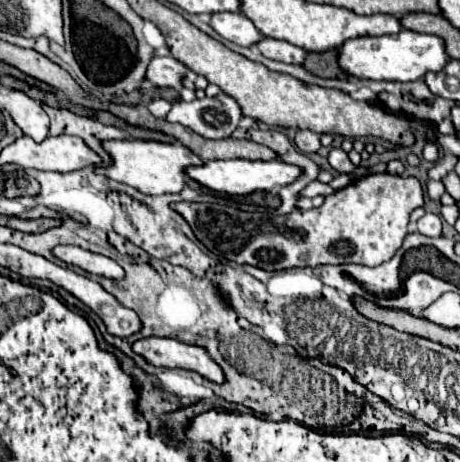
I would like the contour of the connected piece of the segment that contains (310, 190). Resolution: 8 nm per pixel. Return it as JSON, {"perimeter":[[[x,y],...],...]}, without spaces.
{"perimeter":[[[314,181],[314,183],[310,183],[304,191],[302,191],[302,197],[306,197],[306,199],[312,199],[312,197],[316,197],[316,195],[332,195],[332,193],[336,193],[336,189],[332,189],[330,185],[324,185],[324,183],[320,183],[320,181]]]}

